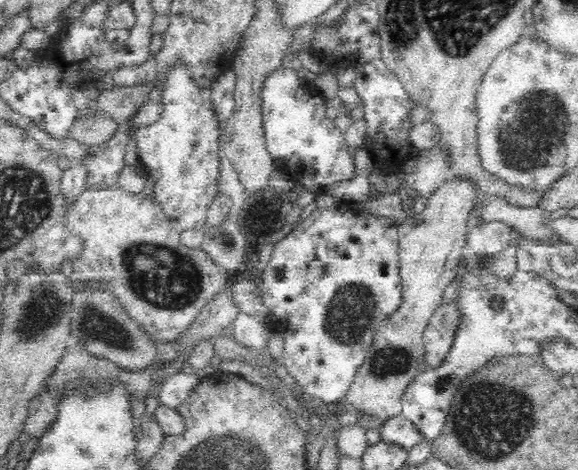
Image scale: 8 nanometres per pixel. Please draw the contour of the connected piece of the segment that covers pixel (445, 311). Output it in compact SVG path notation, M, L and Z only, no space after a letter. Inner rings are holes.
M459 299L441 304L425 330L426 362L430 368L438 368L447 359L452 350L457 332L463 323L463 313Z

